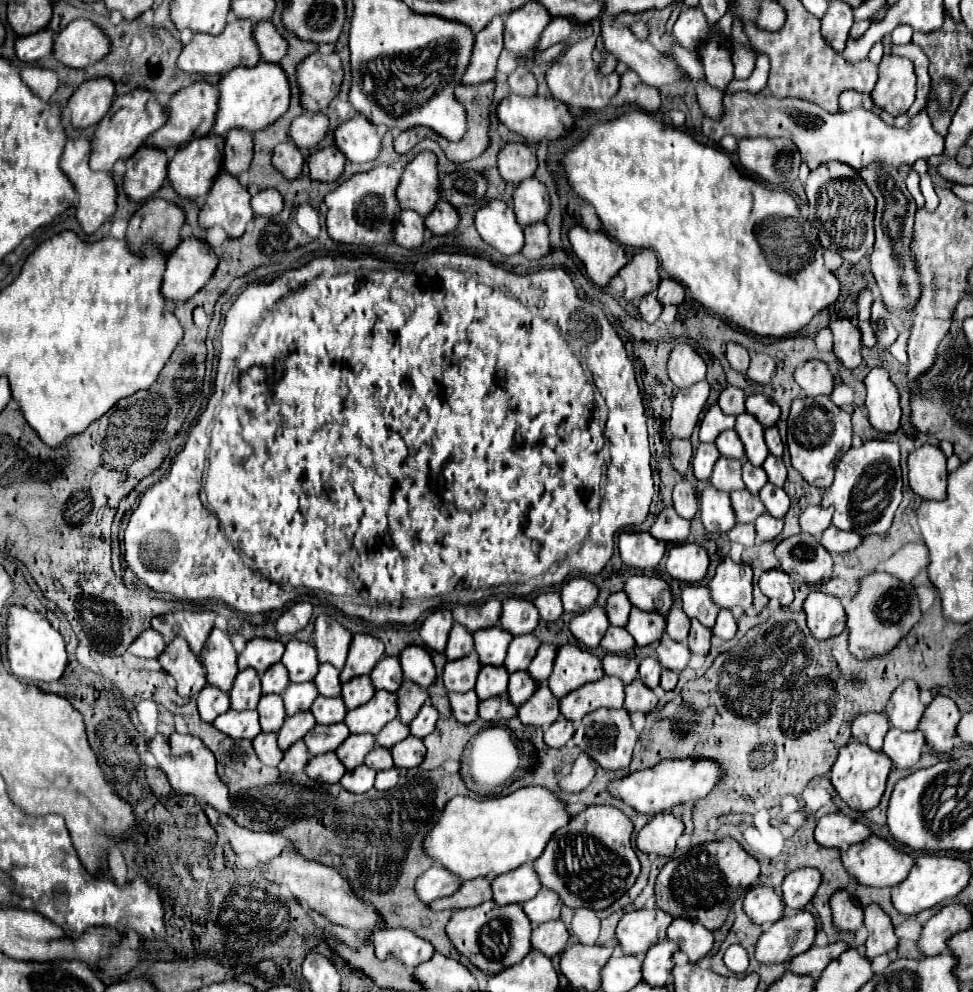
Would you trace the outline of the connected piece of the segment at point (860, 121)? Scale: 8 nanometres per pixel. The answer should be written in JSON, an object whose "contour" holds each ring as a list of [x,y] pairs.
{"contour":[[[733,93],[725,95],[725,117],[721,121],[703,119],[702,133],[718,143],[725,135],[743,137],[789,137],[797,149],[801,151],[803,161],[815,169],[827,161],[843,161],[853,169],[863,169],[867,165],[891,165],[899,167],[901,163],[915,163],[917,159],[925,159],[931,155],[941,155],[945,137],[933,129],[931,117],[927,109],[919,115],[911,117],[911,121],[897,129],[885,125],[881,117],[865,109],[853,109],[849,113],[829,113],[815,103],[803,99],[777,99],[769,95],[763,99],[761,95],[749,93]]]}

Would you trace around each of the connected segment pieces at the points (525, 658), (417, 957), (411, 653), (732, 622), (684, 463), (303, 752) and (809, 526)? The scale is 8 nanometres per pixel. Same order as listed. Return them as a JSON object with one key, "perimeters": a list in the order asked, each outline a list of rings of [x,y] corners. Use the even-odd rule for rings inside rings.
{"perimeters":[[[[533,633],[521,635],[521,637],[513,637],[513,641],[509,645],[507,659],[505,659],[505,667],[509,669],[509,673],[513,673],[517,669],[527,669],[531,659],[535,657],[539,645],[541,645],[541,641]]],[[[403,927],[381,929],[371,935],[371,941],[375,945],[377,957],[387,957],[389,953],[393,953],[403,961],[407,969],[415,969],[423,961],[429,961],[429,957],[435,953],[435,947],[429,941]]],[[[409,645],[403,649],[399,659],[401,659],[401,667],[403,667],[403,673],[407,679],[415,681],[421,687],[429,687],[435,683],[437,671],[435,671],[433,659],[425,647]]],[[[721,609],[717,623],[713,627],[713,635],[721,639],[733,639],[737,633],[737,617],[729,609]]],[[[673,439],[671,441],[671,463],[681,475],[685,475],[689,471],[691,457],[693,457],[693,449],[691,449],[689,439]]],[[[301,739],[301,741],[297,741],[295,745],[291,745],[291,747],[285,751],[283,761],[279,763],[279,771],[281,771],[281,773],[289,773],[289,775],[299,773],[299,771],[305,769],[307,761],[309,761],[309,751],[307,751],[305,741]]],[[[809,505],[803,513],[801,513],[801,531],[803,533],[811,533],[815,537],[819,537],[829,525],[831,525],[831,517],[833,517],[833,509],[825,509],[821,505]]]]}

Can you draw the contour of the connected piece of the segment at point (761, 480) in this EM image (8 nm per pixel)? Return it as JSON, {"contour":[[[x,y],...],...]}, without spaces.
{"contour":[[[745,461],[745,463],[743,463],[743,481],[745,481],[745,487],[747,487],[751,493],[759,493],[761,487],[767,483],[765,469],[763,469],[763,467],[755,467],[755,465],[751,465],[749,461]]]}

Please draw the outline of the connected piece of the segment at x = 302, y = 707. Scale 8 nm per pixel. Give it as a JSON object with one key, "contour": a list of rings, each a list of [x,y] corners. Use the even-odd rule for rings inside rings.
{"contour":[[[313,681],[309,683],[291,683],[285,691],[283,691],[283,701],[285,701],[285,709],[287,715],[295,715],[299,711],[307,711],[313,701],[317,699],[317,687],[313,685]]]}

